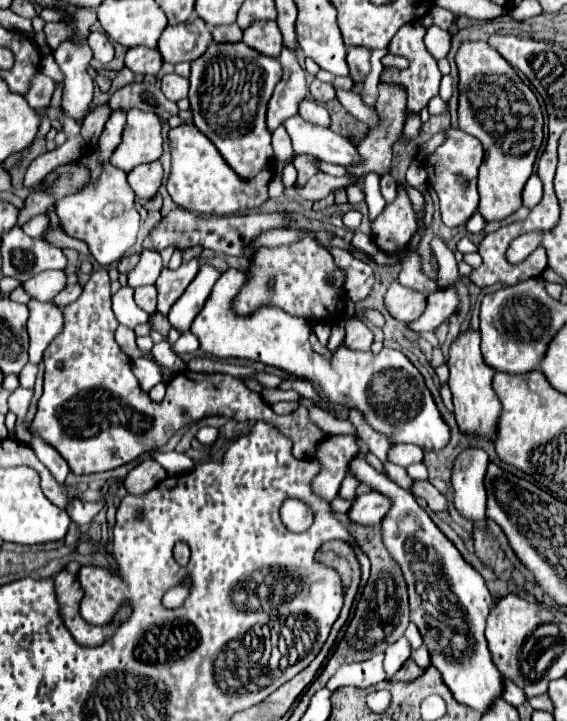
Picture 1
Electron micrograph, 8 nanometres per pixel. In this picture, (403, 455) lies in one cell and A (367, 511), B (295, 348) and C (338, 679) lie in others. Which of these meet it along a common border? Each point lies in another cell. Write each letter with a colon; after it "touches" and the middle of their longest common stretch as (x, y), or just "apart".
A: apart
B: touches (411, 443)
C: apart

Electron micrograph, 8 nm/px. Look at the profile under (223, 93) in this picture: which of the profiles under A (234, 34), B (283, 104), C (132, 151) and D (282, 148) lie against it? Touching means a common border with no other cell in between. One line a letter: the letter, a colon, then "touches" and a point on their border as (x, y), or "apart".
A: touches (226, 43)
B: touches (267, 107)
C: apart
D: touches (272, 147)

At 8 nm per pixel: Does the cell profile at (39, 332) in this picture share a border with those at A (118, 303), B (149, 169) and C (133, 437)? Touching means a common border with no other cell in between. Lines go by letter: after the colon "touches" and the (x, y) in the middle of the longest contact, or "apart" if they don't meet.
A: apart
B: apart
C: touches (57, 335)

